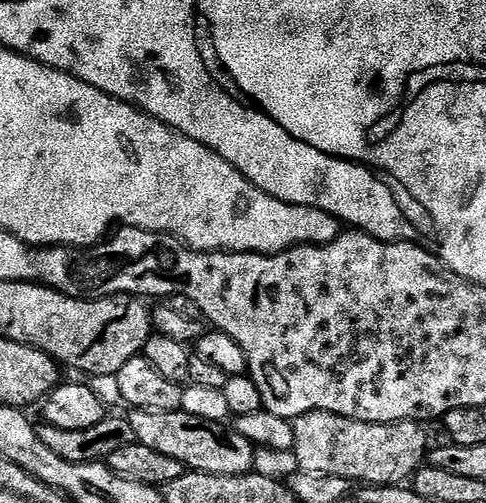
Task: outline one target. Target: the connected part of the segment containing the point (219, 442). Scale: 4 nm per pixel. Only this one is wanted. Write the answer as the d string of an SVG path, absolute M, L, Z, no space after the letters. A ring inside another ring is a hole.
M146 407L130 410L127 415L136 442L155 449L169 457L175 457L190 471L202 471L212 475L248 475L254 470L255 445L228 422L207 421L207 417L193 417L183 410L149 411Z

